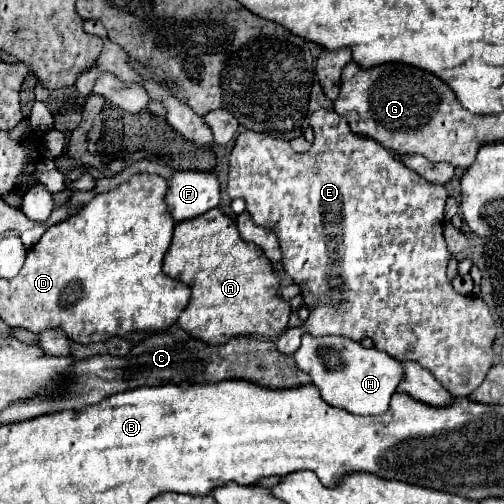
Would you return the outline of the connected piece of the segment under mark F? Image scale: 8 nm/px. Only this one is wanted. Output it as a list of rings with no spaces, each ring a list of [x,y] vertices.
[[[174,172],[168,180],[166,206],[174,222],[196,218],[220,202],[220,182],[212,172]]]

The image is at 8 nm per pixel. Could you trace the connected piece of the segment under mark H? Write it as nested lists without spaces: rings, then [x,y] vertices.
[[[304,334],[294,360],[302,372],[310,374],[314,386],[320,390],[320,396],[330,406],[352,414],[384,414],[390,408],[390,398],[404,376],[400,360],[394,360],[382,350],[364,348],[360,342],[344,336],[314,338]]]

